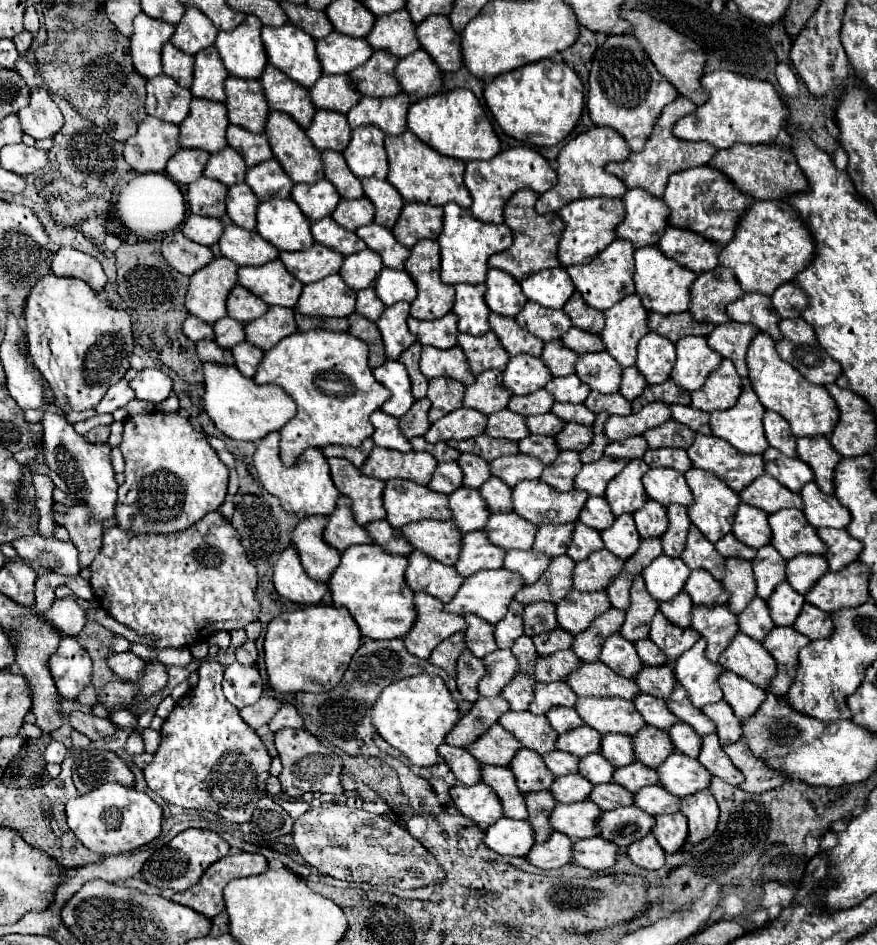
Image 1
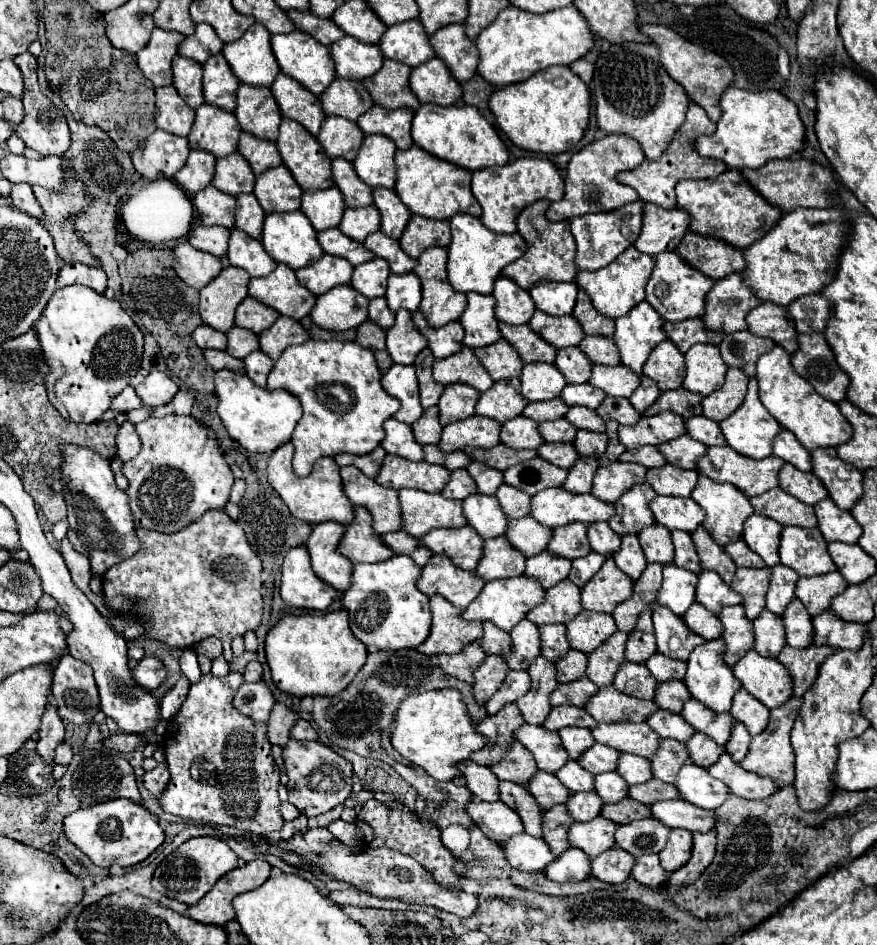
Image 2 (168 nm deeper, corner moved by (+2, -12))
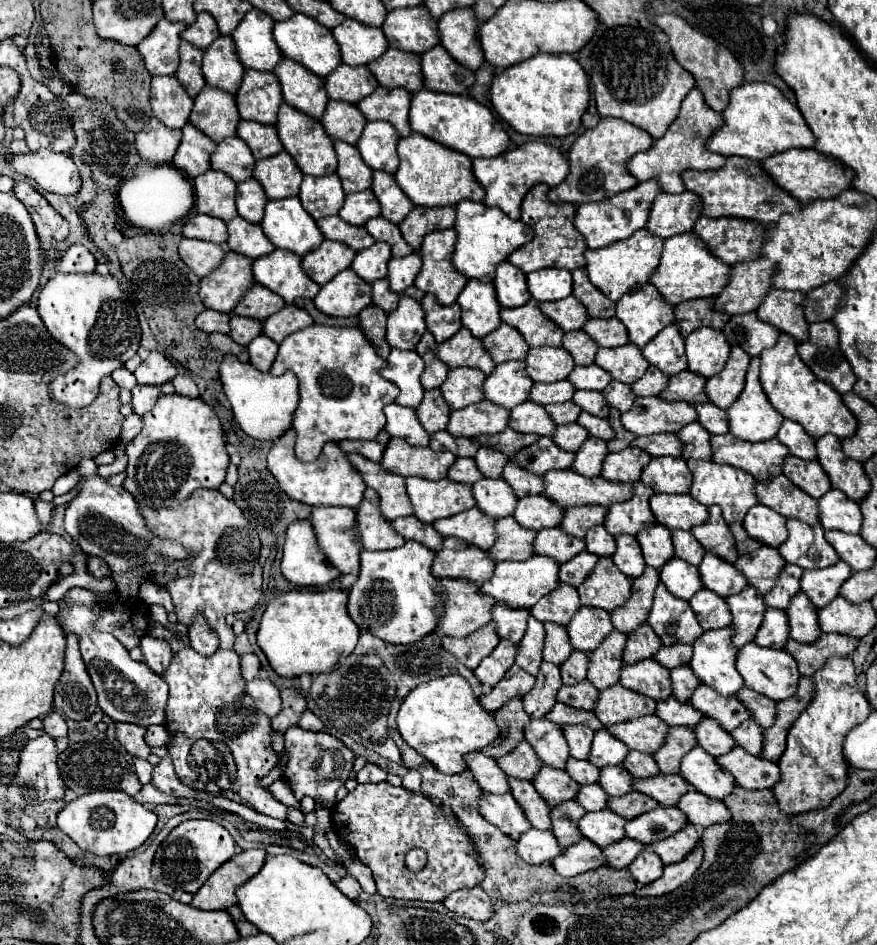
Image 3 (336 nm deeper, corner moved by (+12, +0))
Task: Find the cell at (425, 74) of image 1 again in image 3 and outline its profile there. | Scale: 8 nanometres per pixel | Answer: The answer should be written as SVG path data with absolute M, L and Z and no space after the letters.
M436 46L422 54L424 86L434 92L464 94L474 84L474 72L458 64L444 46Z

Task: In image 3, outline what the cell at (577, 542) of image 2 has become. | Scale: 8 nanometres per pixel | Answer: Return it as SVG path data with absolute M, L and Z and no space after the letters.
M600 506L566 508L566 514L564 514L564 520L560 526L576 538L584 538L588 528L592 528L596 524L604 524L606 514L608 514L608 508L600 508Z

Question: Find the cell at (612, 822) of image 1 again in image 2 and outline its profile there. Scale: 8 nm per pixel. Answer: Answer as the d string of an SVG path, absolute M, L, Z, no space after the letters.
M644 818L620 824L614 834L614 840L618 848L630 852L632 856L642 856L642 854L658 854L666 846L668 834L670 828L666 828L662 822L654 818Z

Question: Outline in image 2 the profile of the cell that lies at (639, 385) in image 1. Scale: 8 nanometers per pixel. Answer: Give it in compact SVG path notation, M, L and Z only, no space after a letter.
M642 376L640 386L632 392L632 396L630 396L628 400L630 400L630 404L632 404L638 412L644 412L644 410L658 398L658 394L660 394L660 390L658 390L656 382L650 380L650 378L646 378L646 376Z

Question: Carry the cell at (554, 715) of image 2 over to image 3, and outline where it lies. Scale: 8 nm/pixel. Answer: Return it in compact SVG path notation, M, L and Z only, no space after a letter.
M556 704L548 714L546 718L558 726L568 726L568 724L586 724L590 726L592 730L600 730L604 728L600 724L600 720L596 718L594 712L588 712L588 710L578 710L578 708L572 708L572 706L566 706L566 704Z

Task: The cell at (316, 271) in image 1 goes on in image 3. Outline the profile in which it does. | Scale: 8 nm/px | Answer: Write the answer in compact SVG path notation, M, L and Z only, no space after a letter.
M324 240L318 250L312 250L302 258L302 268L316 284L322 286L330 282L338 272L350 268L354 256L356 250L352 250L350 246L342 242Z

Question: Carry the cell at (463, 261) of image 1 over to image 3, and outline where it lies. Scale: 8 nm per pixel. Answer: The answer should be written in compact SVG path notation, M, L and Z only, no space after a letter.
M462 200L456 204L456 232L458 242L452 256L454 268L466 278L476 278L480 282L492 282L496 266L504 262L514 250L528 244L534 238L534 230L522 220L508 218L500 208L488 208L484 202Z

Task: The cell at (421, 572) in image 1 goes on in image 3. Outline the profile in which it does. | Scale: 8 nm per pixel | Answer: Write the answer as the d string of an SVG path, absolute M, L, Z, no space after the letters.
M446 538L444 550L436 554L432 572L436 578L466 578L474 584L484 584L492 578L496 562L486 550L464 544L460 538Z

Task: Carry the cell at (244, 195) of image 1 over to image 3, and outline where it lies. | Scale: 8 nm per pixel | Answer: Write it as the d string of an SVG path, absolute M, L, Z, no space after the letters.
M248 178L238 184L238 194L236 194L236 206L238 214L246 218L248 222L260 222L264 216L264 206L268 202L268 196L262 188L262 184L254 178Z

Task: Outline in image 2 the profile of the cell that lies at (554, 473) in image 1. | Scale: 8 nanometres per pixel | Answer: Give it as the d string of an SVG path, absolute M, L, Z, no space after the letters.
M578 458L578 464L574 464L574 468L568 470L568 478L562 484L562 488L572 492L572 494L590 492L592 476L594 476L596 468L598 468L596 458Z

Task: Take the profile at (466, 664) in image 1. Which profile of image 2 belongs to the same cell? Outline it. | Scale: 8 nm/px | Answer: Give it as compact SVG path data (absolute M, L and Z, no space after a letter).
M486 656L484 662L478 668L474 668L472 694L476 704L488 702L488 698L500 688L506 672L508 672L508 664L500 656Z

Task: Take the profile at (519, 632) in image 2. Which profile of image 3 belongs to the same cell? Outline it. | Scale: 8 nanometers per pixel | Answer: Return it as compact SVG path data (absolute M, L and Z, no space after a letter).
M528 618L528 630L526 636L520 642L520 650L516 656L516 664L526 670L528 674L536 676L542 664L542 648L544 648L544 624L540 624L536 618Z

